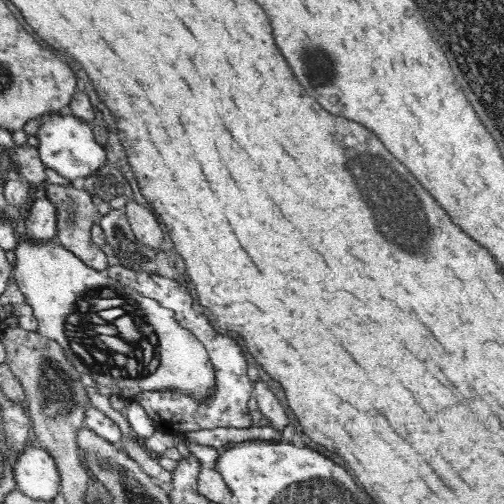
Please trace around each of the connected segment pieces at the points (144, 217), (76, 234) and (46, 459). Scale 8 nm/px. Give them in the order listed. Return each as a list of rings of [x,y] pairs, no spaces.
[[[130,200],[123,210],[137,240],[146,248],[154,248],[157,252],[162,251],[164,230],[156,214],[135,200]]]
[[[45,183],[40,189],[41,195],[46,195],[50,203],[56,207],[56,235],[60,238],[60,245],[80,258],[89,268],[104,273],[110,267],[111,260],[110,256],[97,247],[91,238],[92,225],[98,221],[100,215],[90,193],[71,184],[67,186]]]
[[[35,443],[20,452],[14,466],[14,479],[17,490],[36,500],[53,501],[61,493],[54,457]]]

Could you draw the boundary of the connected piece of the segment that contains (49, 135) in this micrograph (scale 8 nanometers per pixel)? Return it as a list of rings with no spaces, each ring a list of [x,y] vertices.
[[[68,112],[49,113],[49,120],[40,123],[36,132],[39,140],[37,147],[40,159],[47,167],[53,168],[69,181],[74,178],[86,178],[92,172],[106,165],[106,151],[96,141],[92,127],[87,121],[72,116]]]

